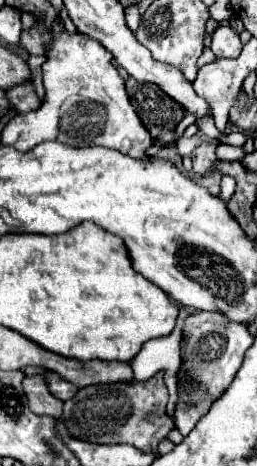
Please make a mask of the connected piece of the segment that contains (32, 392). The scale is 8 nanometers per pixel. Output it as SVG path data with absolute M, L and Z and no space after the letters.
M32 375L24 379L24 393L30 401L30 409L38 415L50 415L60 417L62 415L62 401L54 397L46 385L46 379L42 375Z

